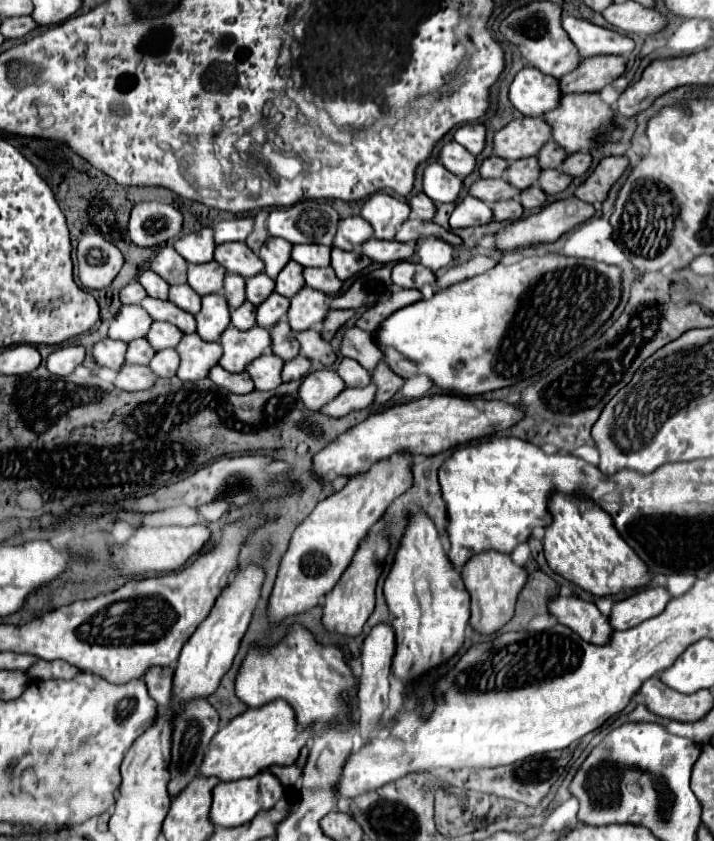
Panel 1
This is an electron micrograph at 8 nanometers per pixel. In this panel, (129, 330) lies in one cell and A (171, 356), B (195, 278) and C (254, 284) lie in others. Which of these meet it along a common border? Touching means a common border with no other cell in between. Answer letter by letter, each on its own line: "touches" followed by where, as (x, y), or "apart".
A: apart
B: apart
C: apart

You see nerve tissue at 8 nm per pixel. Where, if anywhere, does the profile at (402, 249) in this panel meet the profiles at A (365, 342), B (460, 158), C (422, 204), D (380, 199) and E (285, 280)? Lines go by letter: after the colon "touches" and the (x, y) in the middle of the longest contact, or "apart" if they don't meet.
A: apart
B: apart
C: apart
D: touches (382, 239)
E: apart

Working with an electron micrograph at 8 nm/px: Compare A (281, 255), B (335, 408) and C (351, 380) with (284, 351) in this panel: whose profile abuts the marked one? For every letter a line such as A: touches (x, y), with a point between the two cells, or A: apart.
A: apart
B: apart
C: apart

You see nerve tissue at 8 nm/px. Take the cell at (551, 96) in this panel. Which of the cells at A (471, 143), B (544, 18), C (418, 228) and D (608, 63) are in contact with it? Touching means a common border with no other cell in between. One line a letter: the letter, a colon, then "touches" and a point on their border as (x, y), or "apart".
A: apart
B: touches (542, 72)
C: apart
D: touches (559, 87)

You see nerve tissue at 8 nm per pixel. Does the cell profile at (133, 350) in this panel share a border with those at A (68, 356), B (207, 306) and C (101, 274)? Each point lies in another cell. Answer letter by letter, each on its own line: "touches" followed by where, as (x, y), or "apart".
A: apart
B: apart
C: apart

